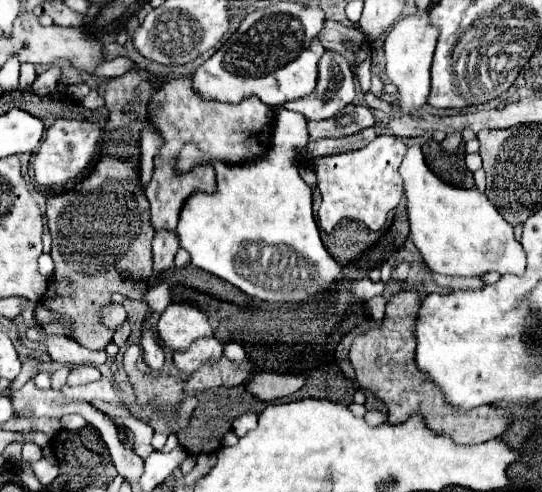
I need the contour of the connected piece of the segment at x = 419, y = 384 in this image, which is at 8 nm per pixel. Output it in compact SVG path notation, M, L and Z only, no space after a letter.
M403 288L395 292L387 302L387 312L379 328L357 336L349 350L349 360L357 374L357 384L373 392L389 408L387 420L391 424L401 424L415 412L421 412L427 420L427 426L437 434L451 436L457 444L479 444L505 434L511 424L509 414L497 406L481 406L471 410L449 408L441 396L437 384L429 384L425 374L417 368L415 362L415 322L421 308L421 292Z

